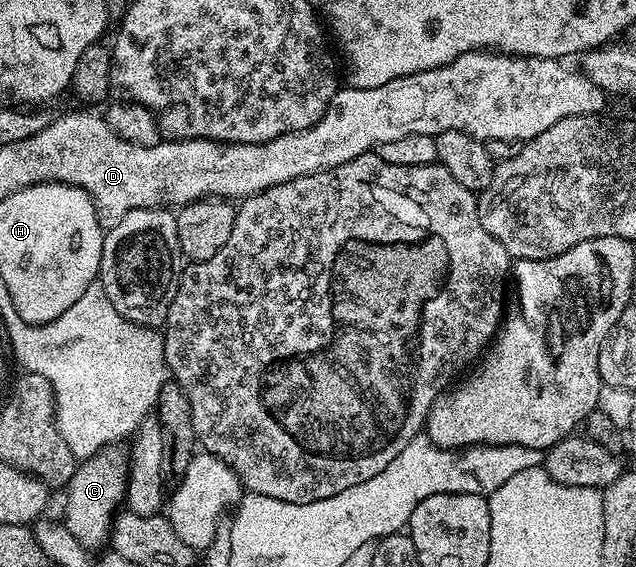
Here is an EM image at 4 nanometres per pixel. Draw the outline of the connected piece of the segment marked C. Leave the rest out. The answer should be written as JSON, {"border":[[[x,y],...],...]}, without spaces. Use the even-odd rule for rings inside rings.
{"border":[[[117,445],[107,446],[95,456],[78,464],[73,479],[65,489],[67,499],[63,524],[69,533],[88,549],[102,548],[108,542],[118,510],[117,505],[121,505],[126,498],[129,461],[126,452],[119,448],[121,447]]]}

